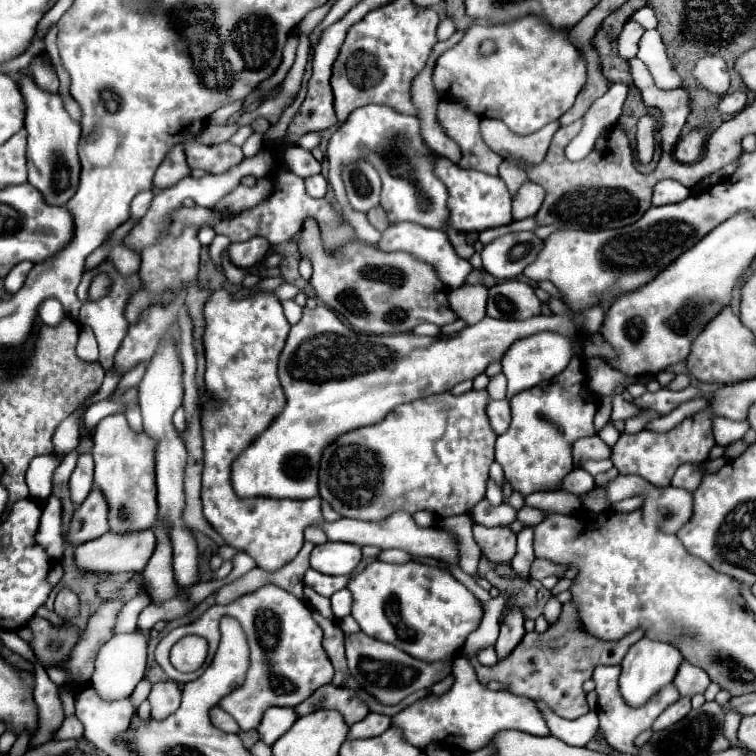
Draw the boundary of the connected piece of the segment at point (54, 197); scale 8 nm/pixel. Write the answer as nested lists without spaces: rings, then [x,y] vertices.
[[[17,74],[17,82],[21,86],[21,92],[25,96],[27,102],[27,116],[25,116],[25,130],[29,132],[27,138],[27,168],[29,168],[29,184],[35,186],[41,194],[43,200],[49,206],[65,206],[69,202],[69,198],[75,194],[77,184],[79,184],[79,172],[81,172],[81,164],[79,164],[79,156],[77,156],[77,144],[79,144],[79,136],[81,136],[81,126],[79,122],[71,120],[69,114],[63,108],[63,102],[59,98],[59,94],[49,94],[43,92],[41,88],[37,88],[37,84],[27,78],[25,74]]]

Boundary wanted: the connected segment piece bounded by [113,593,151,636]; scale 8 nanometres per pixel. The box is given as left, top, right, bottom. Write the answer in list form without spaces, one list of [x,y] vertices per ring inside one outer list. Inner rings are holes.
[[[147,593],[139,594],[121,609],[117,617],[117,625],[113,630],[113,636],[119,633],[132,632],[137,627],[137,619],[143,608],[151,603]]]

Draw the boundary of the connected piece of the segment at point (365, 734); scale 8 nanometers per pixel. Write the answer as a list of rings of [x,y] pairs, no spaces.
[[[371,712],[367,718],[363,718],[361,722],[355,722],[351,726],[349,738],[373,738],[373,736],[383,734],[389,726],[391,726],[391,716]]]

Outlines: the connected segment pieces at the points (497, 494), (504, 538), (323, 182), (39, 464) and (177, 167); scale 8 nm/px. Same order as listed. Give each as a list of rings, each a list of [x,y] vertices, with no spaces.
[[[487,480],[487,494],[485,494],[485,498],[493,504],[493,506],[499,506],[501,502],[503,502],[503,490],[501,490],[501,486],[495,482],[495,480]]]
[[[473,524],[473,538],[481,554],[491,562],[509,562],[515,556],[515,534],[507,526],[485,528]]]
[[[321,174],[311,176],[305,180],[305,188],[307,188],[307,194],[311,198],[323,198],[327,192],[327,180]]]
[[[49,454],[49,456],[37,456],[29,470],[27,470],[27,486],[31,492],[31,498],[47,498],[47,488],[51,486],[53,470],[61,464],[61,460]]]
[[[175,146],[167,158],[163,160],[163,164],[159,166],[159,170],[155,172],[153,178],[153,186],[159,190],[165,190],[169,186],[175,186],[179,180],[191,176],[191,170],[185,162],[185,154],[183,154],[183,146]]]

